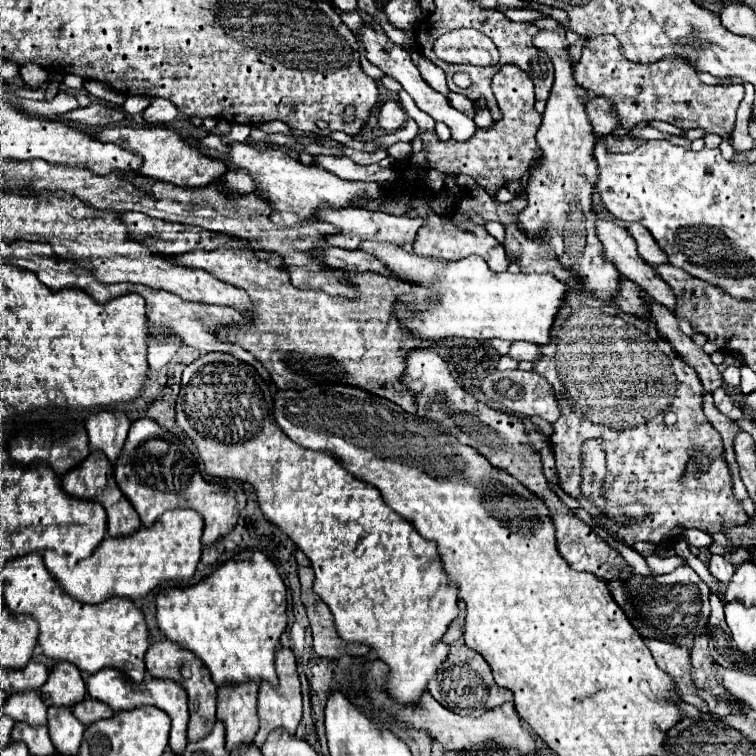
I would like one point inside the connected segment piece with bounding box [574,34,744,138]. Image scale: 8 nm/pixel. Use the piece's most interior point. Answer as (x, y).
(670, 90)

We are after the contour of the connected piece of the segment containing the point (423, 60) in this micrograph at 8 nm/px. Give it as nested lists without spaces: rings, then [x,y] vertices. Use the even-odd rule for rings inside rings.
[[[418,54],[418,68],[420,68],[422,78],[424,78],[434,90],[438,90],[438,92],[448,92],[444,72],[442,72],[436,64],[432,64],[426,56],[422,56],[422,54]]]

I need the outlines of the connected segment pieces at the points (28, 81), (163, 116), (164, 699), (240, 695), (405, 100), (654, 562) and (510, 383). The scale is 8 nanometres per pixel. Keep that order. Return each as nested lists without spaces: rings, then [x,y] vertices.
[[[26,62],[19,68],[19,74],[24,85],[29,88],[39,88],[48,79],[49,72],[47,69],[38,66],[33,62]]]
[[[156,98],[146,110],[144,110],[144,120],[148,124],[166,124],[170,120],[190,120],[186,114],[182,114],[170,100]]]
[[[104,668],[104,670],[88,676],[86,688],[88,688],[88,694],[94,700],[100,700],[100,702],[108,704],[114,712],[132,710],[132,708],[138,708],[138,706],[156,706],[156,708],[164,710],[172,720],[170,748],[172,748],[174,754],[184,752],[184,748],[186,748],[186,728],[188,728],[188,694],[180,684],[170,682],[170,680],[160,680],[160,678],[148,678],[144,682],[136,684],[128,676],[124,676],[120,670]]]
[[[258,682],[224,684],[218,688],[218,720],[226,726],[226,748],[250,744],[258,732]]]
[[[404,90],[399,91],[398,96],[399,96],[399,102],[406,111],[406,113],[408,114],[408,116],[413,120],[415,120],[415,122],[417,123],[419,134],[426,131],[434,130],[436,124],[434,119],[428,114],[422,112],[416,106],[415,102],[412,100],[412,98],[406,91]]]
[[[648,556],[646,558],[648,566],[656,572],[656,574],[668,574],[668,572],[674,572],[676,568],[680,566],[686,566],[686,560],[680,558],[680,556],[672,556],[672,558],[658,558],[658,556]]]
[[[496,370],[494,374],[486,376],[482,382],[482,392],[490,400],[490,404],[498,410],[506,410],[518,416],[542,416],[550,422],[556,422],[560,418],[560,406],[552,392],[552,386],[546,378],[542,378],[536,372],[524,372],[524,370]]]

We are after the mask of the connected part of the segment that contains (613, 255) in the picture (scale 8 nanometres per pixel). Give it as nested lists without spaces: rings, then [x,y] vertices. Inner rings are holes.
[[[598,220],[598,236],[600,236],[600,242],[604,244],[604,256],[618,268],[618,272],[620,274],[624,274],[628,280],[632,280],[632,282],[636,282],[654,302],[658,302],[658,304],[662,304],[662,306],[666,306],[668,310],[676,310],[676,296],[674,296],[674,292],[672,292],[672,288],[658,276],[658,272],[648,264],[648,262],[644,262],[642,258],[640,258],[640,254],[638,254],[638,250],[636,250],[636,242],[634,242],[634,238],[628,234],[628,230],[626,228],[620,228],[616,222],[612,222],[612,220]]]

